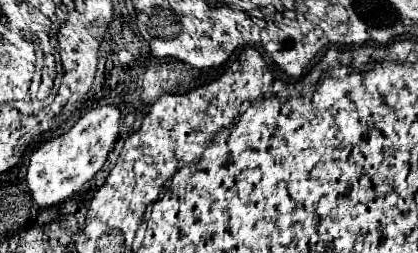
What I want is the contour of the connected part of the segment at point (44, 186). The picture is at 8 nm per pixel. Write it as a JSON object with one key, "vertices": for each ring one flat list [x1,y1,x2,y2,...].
{"vertices":[[113,104,97,106,85,112,69,132,41,144,31,154,27,184,33,200,39,206,49,208,73,198,81,190,81,186,89,182,103,168,118,138,119,118,121,118,121,110,117,106]]}

